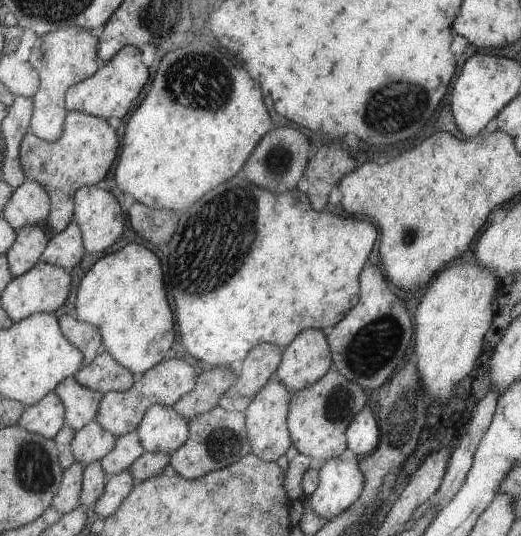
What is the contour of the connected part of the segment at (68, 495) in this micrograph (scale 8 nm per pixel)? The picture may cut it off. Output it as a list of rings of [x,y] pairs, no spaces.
[[[78,462],[71,463],[67,469],[62,471],[62,479],[58,491],[50,504],[59,514],[67,514],[74,508],[81,506],[79,499],[83,471],[84,465]]]

